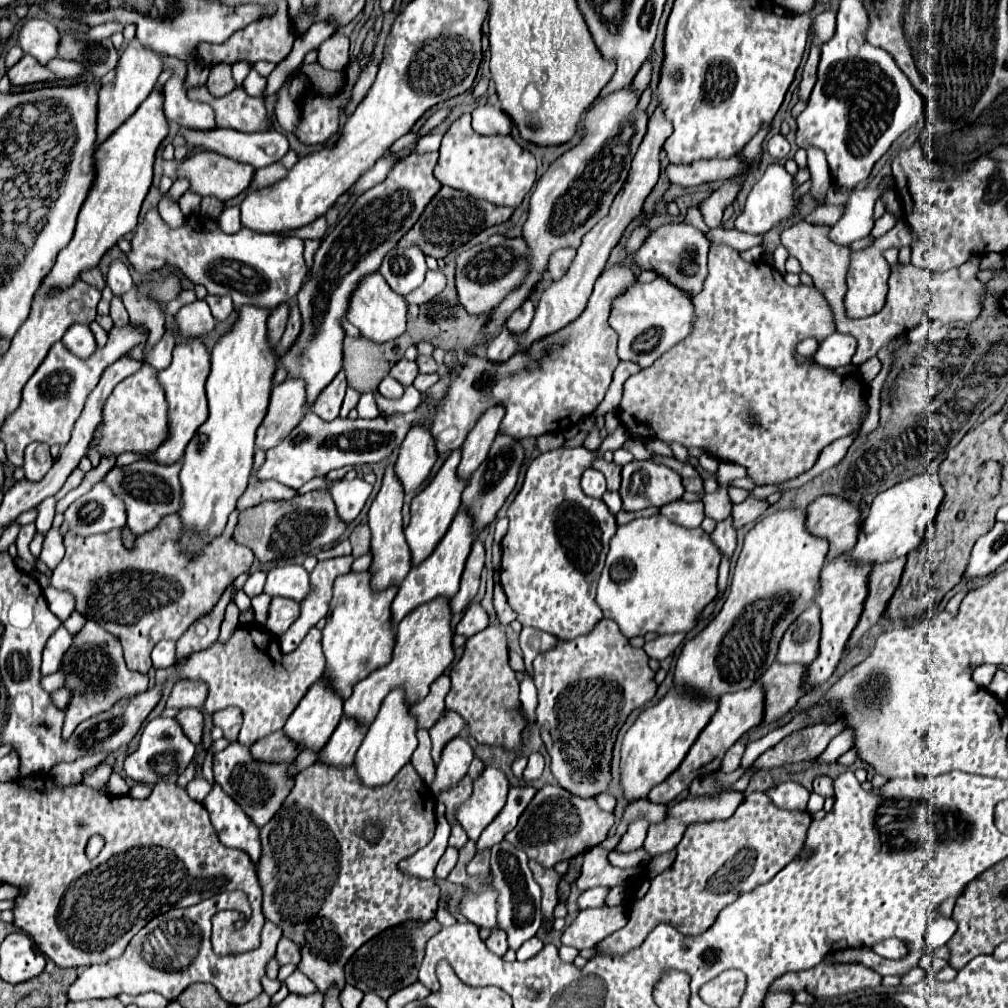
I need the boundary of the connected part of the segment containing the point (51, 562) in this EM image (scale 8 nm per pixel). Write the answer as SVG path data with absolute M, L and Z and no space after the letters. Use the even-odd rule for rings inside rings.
M51 528L51 531L45 535L43 541L43 551L39 555L39 559L49 567L55 569L59 565L59 561L65 555L65 547L63 547L63 535L61 535L59 528Z

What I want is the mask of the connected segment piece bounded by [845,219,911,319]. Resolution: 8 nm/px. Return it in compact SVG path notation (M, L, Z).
M901 219L889 233L875 239L871 247L851 253L851 263L847 269L847 293L845 293L845 313L849 319L869 317L883 309L887 297L887 279L891 269L883 259L883 251L889 247L909 247L909 245L911 245L911 231L907 231L907 223Z

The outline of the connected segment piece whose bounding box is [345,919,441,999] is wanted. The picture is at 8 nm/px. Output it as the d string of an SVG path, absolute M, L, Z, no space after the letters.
M431 919L429 923L421 927L411 927L411 925L401 925L383 931L379 937L373 937L367 941L345 965L345 979L349 985L361 989L363 993L375 993L381 999L389 999L395 991L411 985L417 981L417 971L421 967L423 955L425 955L425 945L427 941L439 933L441 925L437 919Z

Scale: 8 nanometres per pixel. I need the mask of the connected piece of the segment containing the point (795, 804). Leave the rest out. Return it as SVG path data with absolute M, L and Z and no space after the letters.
M781 783L767 791L767 795L773 799L773 803L779 809L789 809L789 811L807 811L807 801L809 801L809 791L803 785L797 783Z

